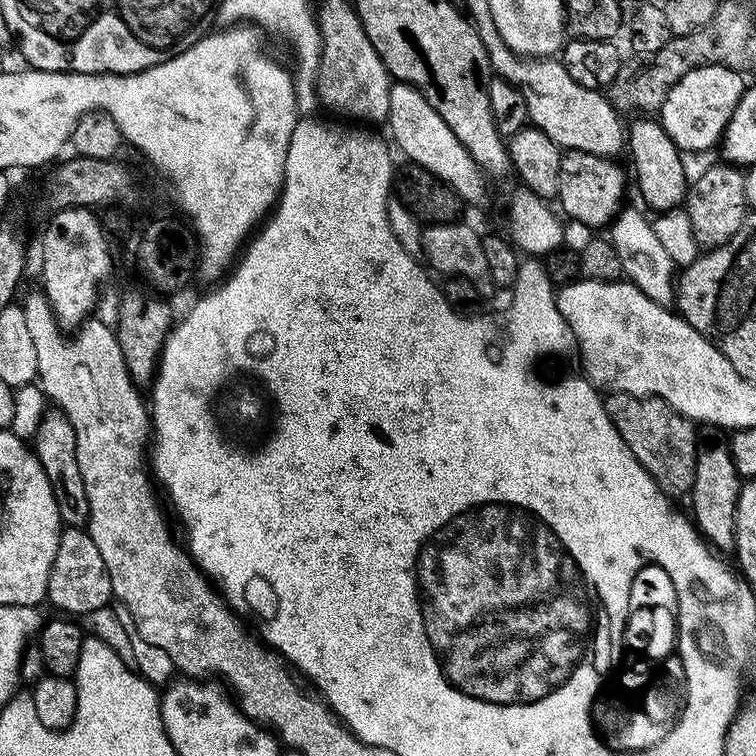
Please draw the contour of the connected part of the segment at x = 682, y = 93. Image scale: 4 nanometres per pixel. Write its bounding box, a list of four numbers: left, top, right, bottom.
[658,64,746,153]

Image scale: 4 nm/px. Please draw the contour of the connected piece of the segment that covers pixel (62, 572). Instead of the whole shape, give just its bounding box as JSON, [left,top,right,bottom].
[47,527,112,614]

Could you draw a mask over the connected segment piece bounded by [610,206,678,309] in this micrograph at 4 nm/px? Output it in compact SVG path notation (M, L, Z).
M621 207L617 211L616 219L610 225L610 239L614 250L618 250L618 259L622 262L622 270L624 276L638 290L642 290L642 294L646 294L646 298L650 298L650 302L658 302L658 306L671 309L676 302L676 281L678 279L678 265L670 258L669 252L662 246L661 240L658 239L658 234L654 234L654 226L649 217L644 217L645 213L639 207L627 208Z

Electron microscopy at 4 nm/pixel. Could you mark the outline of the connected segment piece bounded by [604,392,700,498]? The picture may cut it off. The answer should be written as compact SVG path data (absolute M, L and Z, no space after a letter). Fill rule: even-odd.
M616 392L609 393L604 401L615 428L660 488L674 498L687 495L693 486L700 445L695 423L657 396L632 396L628 392Z

